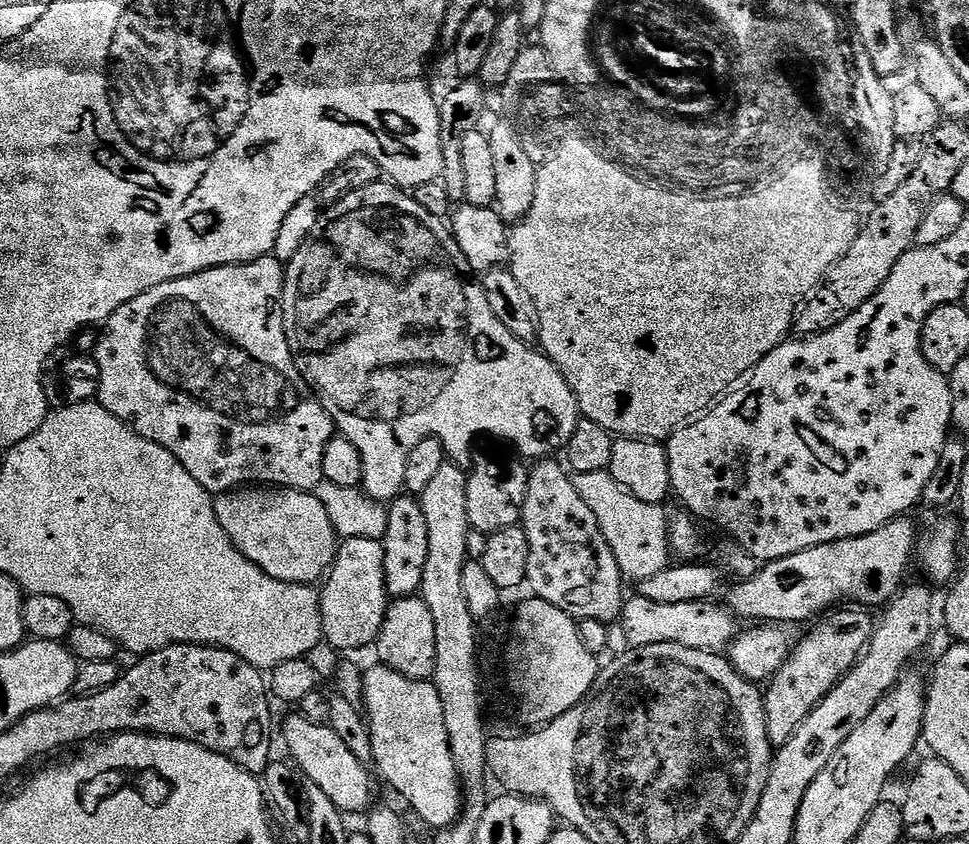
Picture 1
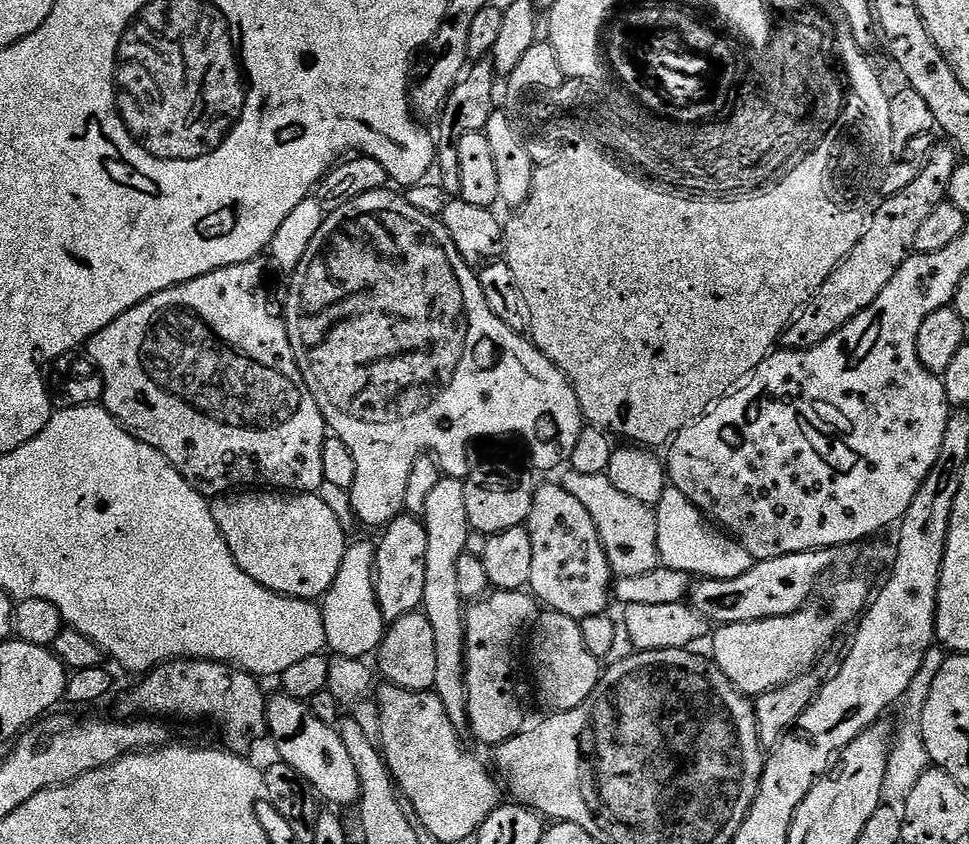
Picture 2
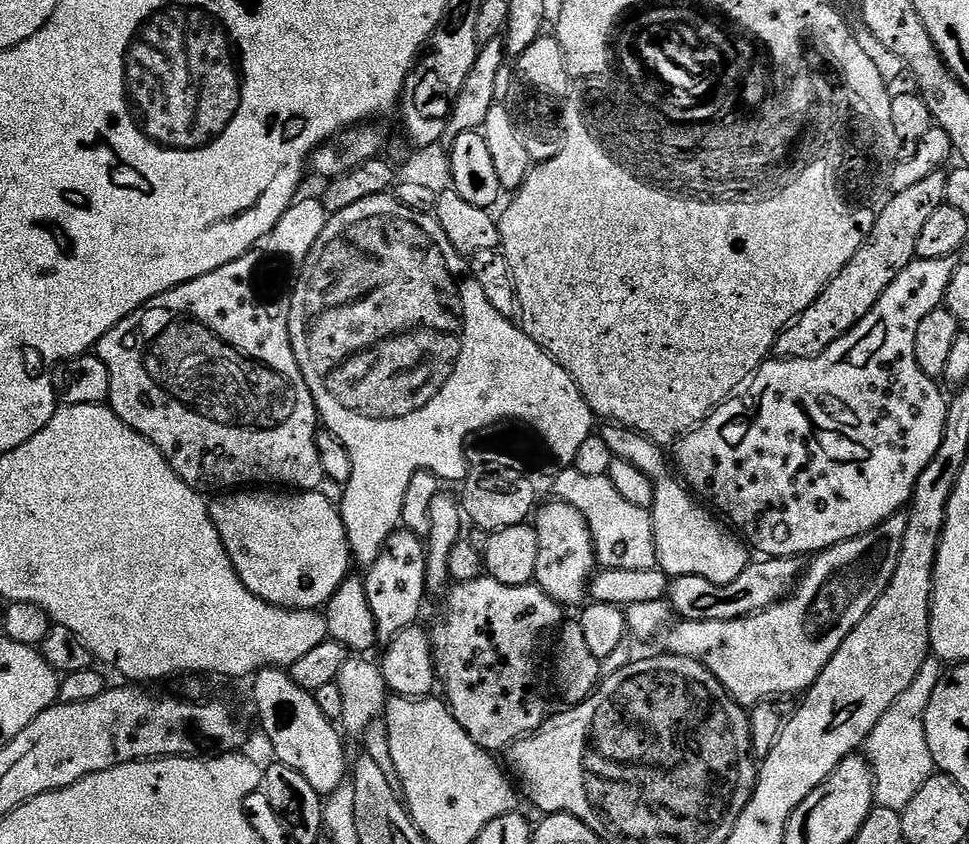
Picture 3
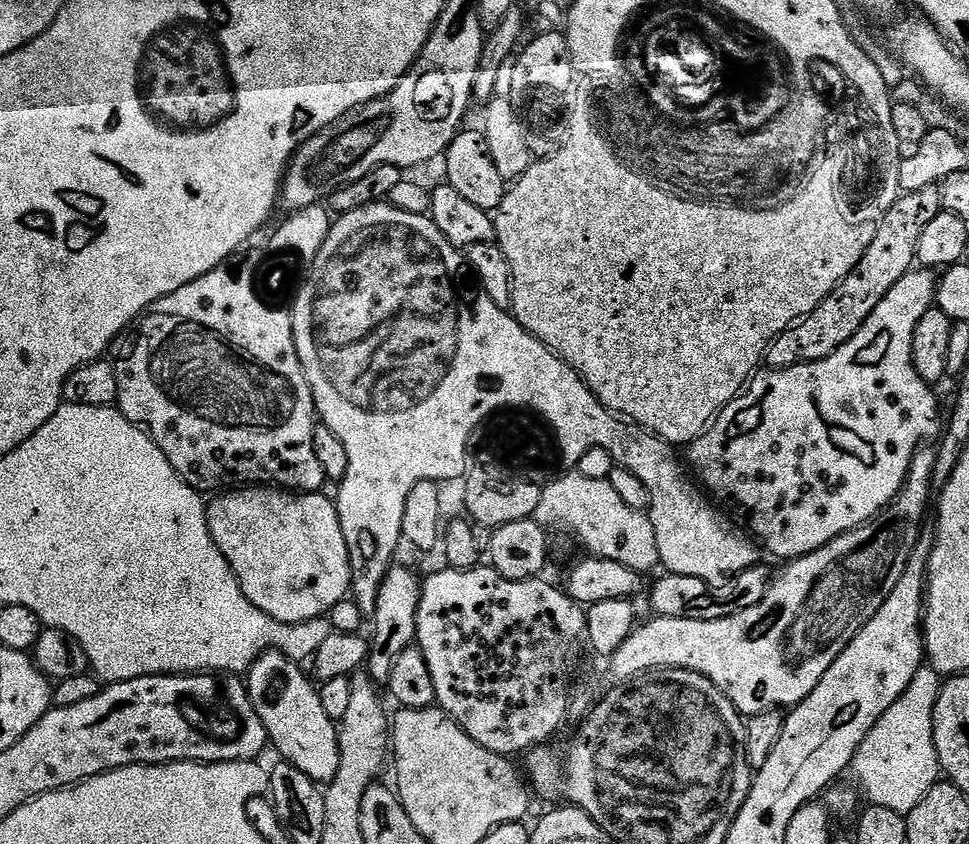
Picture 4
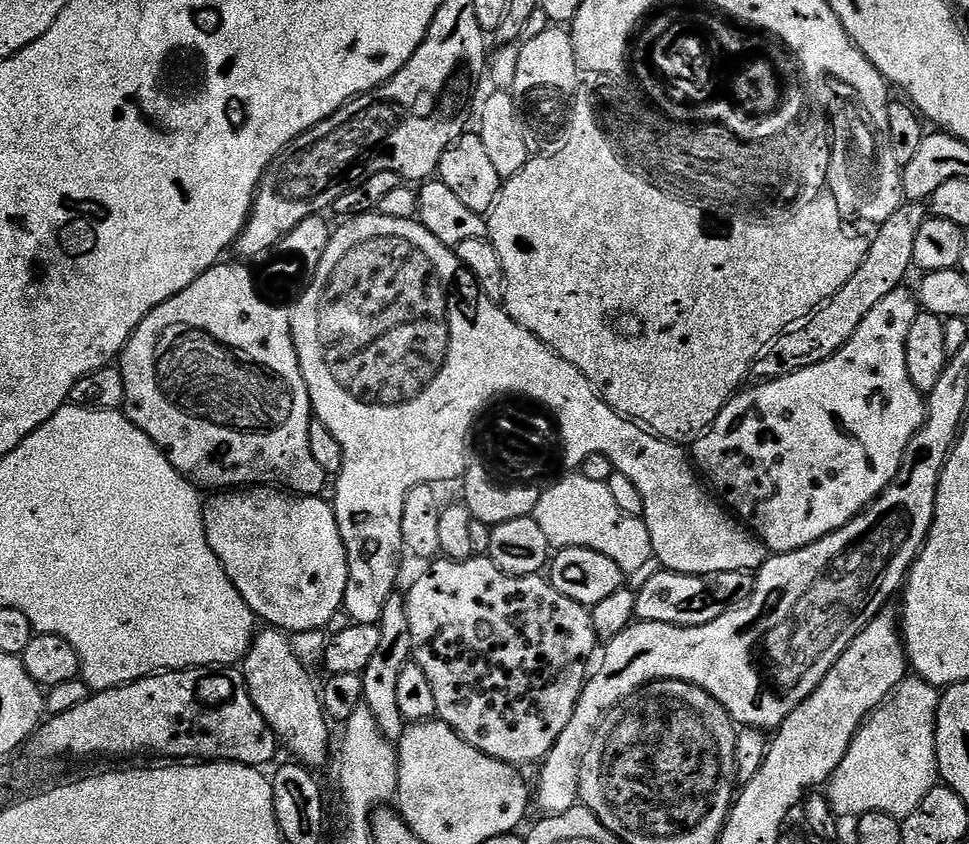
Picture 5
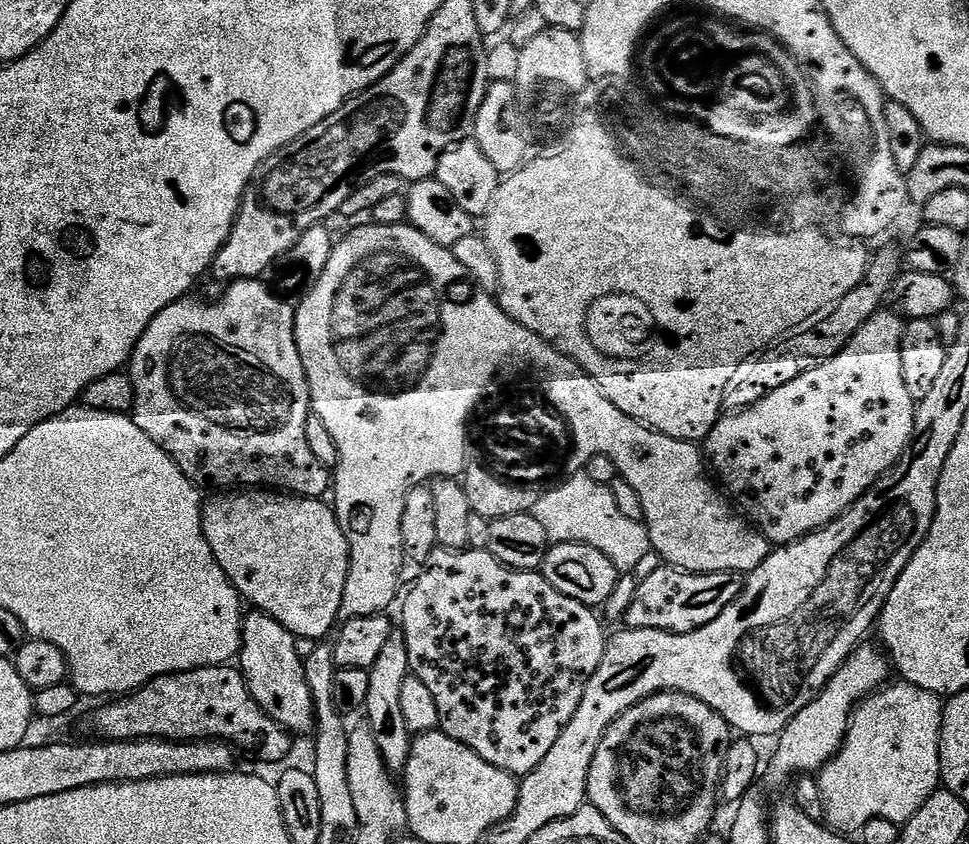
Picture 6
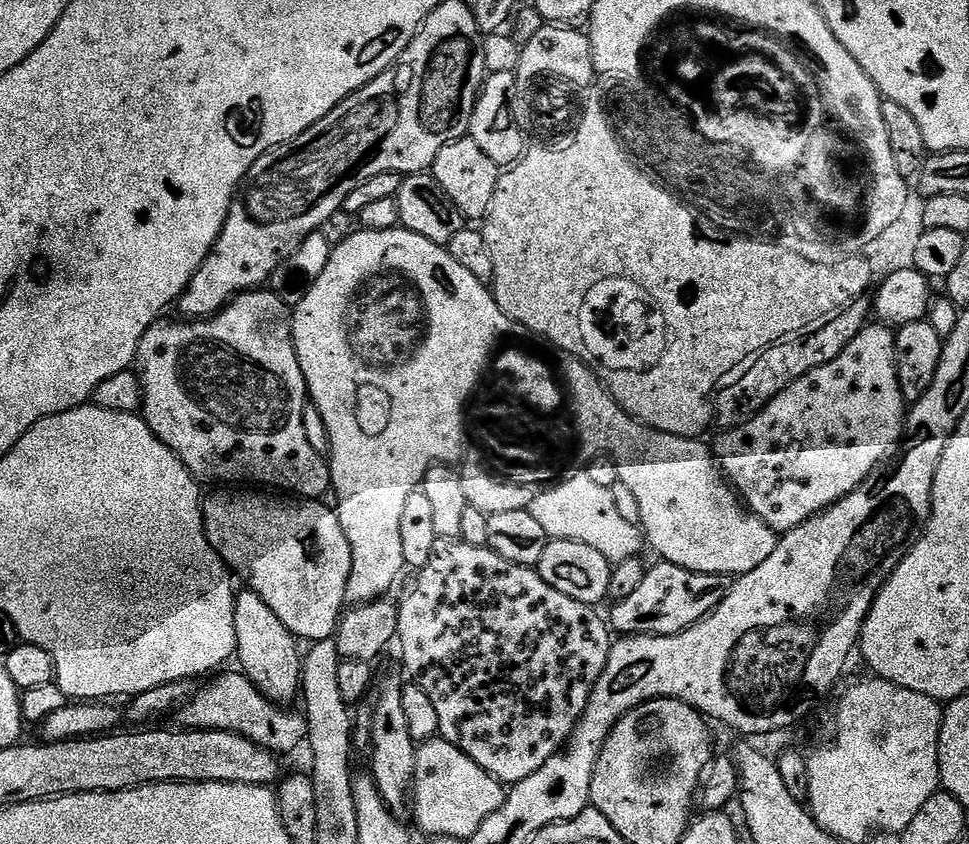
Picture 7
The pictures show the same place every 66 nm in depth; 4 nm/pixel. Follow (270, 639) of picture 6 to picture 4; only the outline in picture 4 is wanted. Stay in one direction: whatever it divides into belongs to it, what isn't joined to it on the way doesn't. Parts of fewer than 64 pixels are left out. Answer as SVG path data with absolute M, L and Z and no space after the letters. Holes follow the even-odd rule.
M264 652L260 655L246 673L248 697L262 722L268 731L271 747L280 751L281 761L293 764L302 774L306 774L317 784L326 786L338 774L338 762L340 761L340 747L338 746L337 721L331 720L326 710L322 710L322 698L317 685L310 679L309 673L303 672L301 665L295 660L286 658L281 652Z

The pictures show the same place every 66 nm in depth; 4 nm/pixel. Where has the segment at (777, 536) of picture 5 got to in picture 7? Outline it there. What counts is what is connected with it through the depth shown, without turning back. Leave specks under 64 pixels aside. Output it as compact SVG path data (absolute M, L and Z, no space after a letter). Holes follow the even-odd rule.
M872 322L834 362L826 362L826 366L818 366L798 378L744 424L721 431L714 443L714 455L747 511L783 534L846 498L875 468L881 467L901 443L905 419L906 401L896 377L896 332Z

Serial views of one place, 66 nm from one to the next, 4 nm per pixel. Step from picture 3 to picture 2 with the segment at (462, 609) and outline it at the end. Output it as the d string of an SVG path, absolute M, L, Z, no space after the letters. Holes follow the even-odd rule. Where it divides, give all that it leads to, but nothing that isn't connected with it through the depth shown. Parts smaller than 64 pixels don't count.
M492 590L475 601L464 617L466 626L466 694L468 695L468 728L484 744L495 746L525 731L524 708L516 693L512 677L512 643L524 632L524 627L535 625L538 601L527 591L502 592Z

